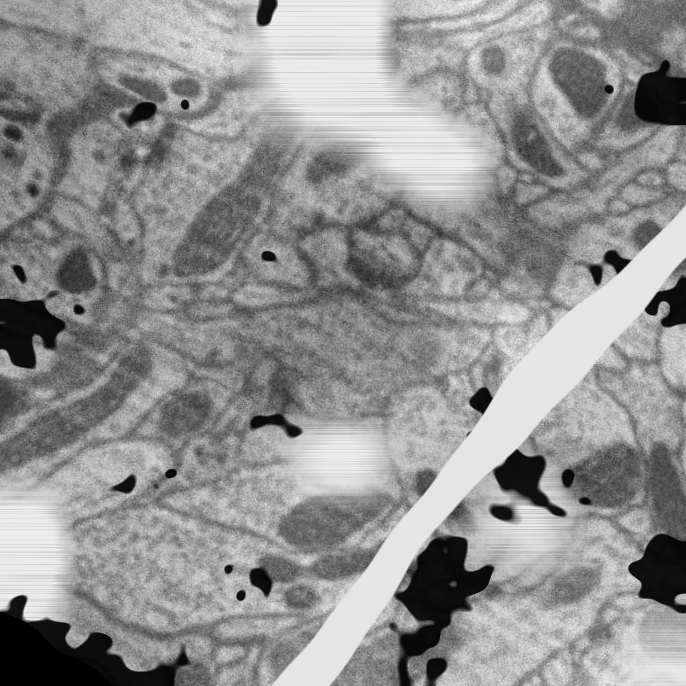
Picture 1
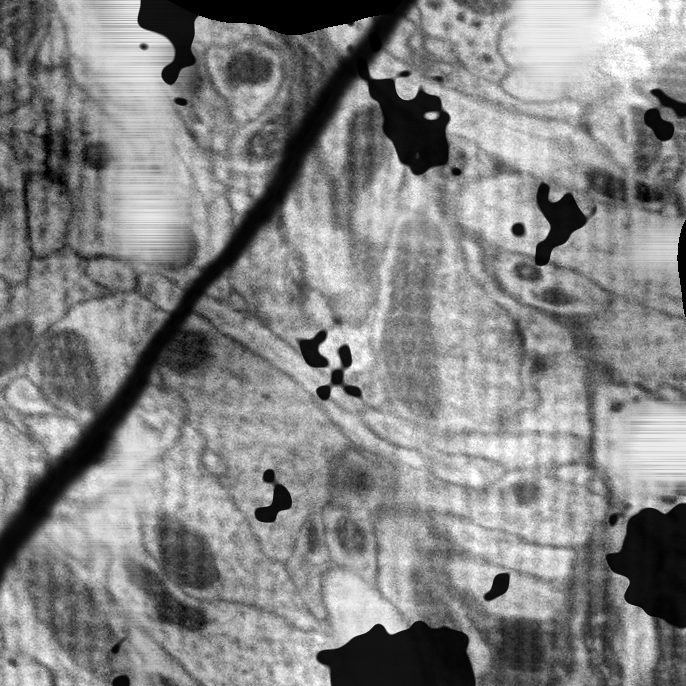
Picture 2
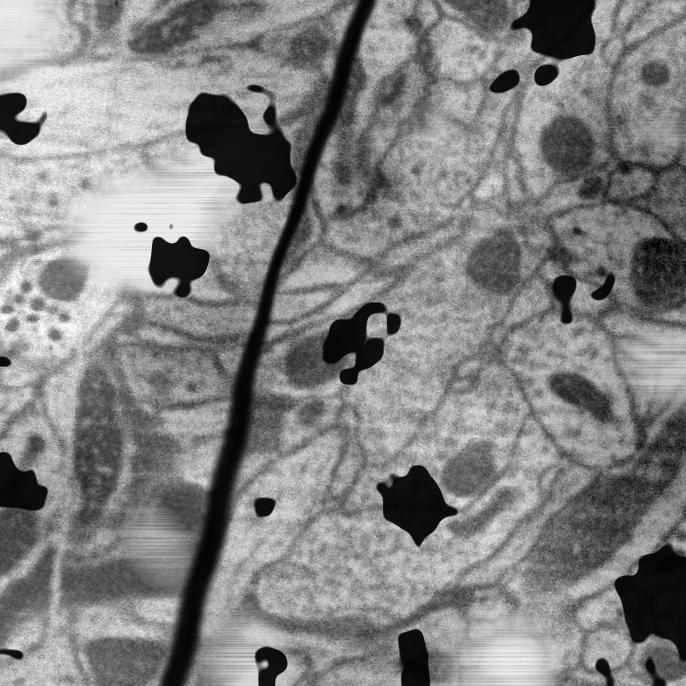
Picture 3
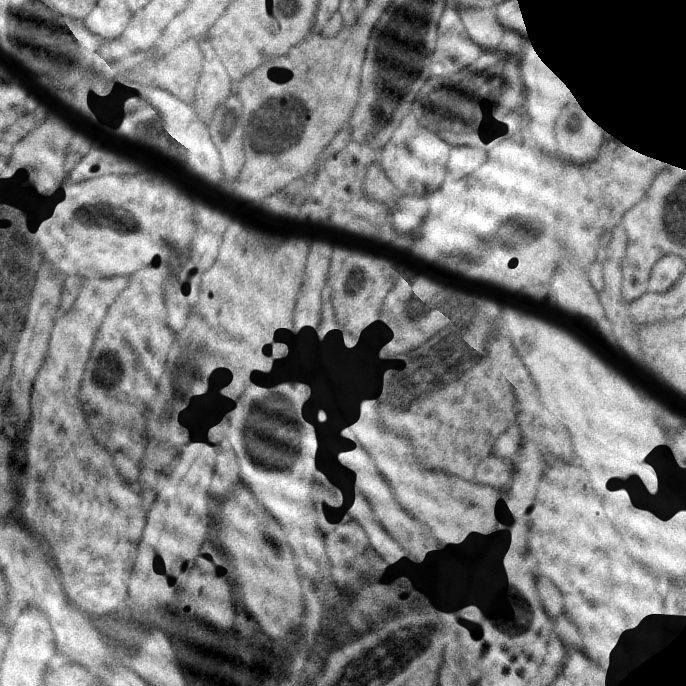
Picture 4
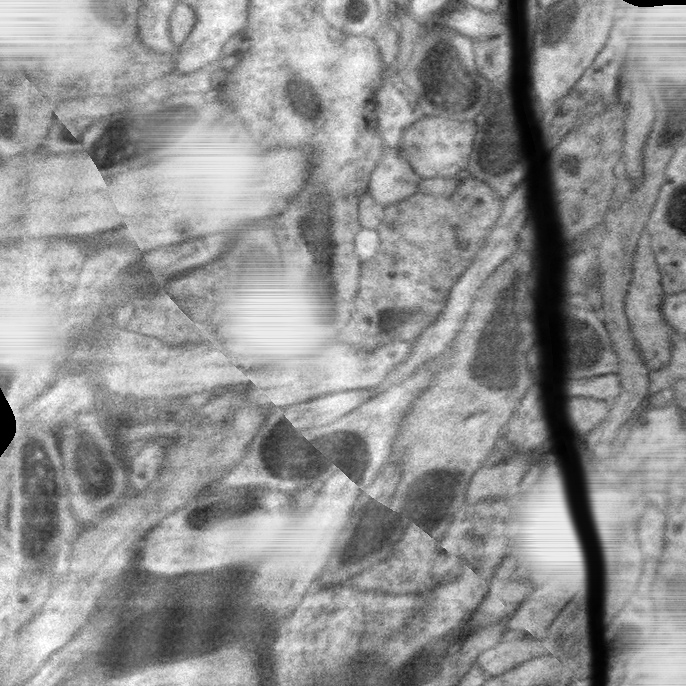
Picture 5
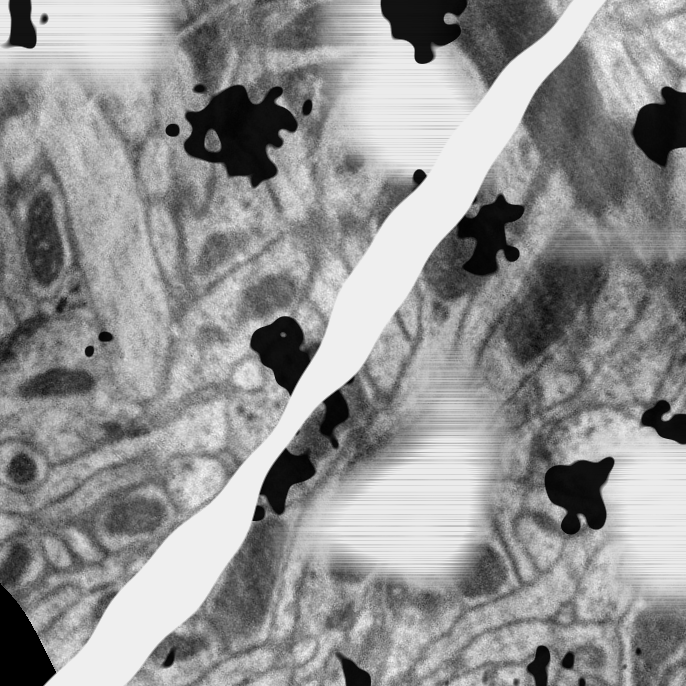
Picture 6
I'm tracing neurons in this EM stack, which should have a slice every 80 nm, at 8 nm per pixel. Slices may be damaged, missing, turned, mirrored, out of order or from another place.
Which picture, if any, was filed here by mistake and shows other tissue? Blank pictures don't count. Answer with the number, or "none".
none

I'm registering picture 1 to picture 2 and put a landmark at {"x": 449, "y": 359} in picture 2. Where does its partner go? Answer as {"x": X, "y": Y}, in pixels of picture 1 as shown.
{"x": 197, "y": 204}

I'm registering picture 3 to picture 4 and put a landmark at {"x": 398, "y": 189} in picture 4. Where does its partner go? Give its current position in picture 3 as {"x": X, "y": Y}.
{"x": 442, "y": 80}

